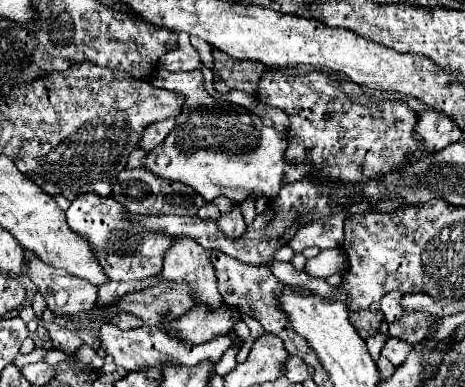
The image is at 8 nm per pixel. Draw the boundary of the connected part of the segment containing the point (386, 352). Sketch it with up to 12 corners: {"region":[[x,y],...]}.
{"region":[[393,338],[385,340],[381,356],[393,366],[401,366],[413,348],[411,344]]}

